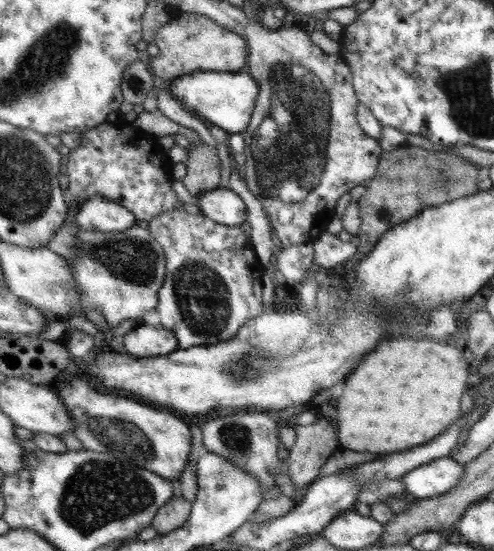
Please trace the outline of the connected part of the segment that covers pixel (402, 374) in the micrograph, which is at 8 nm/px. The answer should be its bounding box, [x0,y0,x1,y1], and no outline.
[336,336,467,455]

